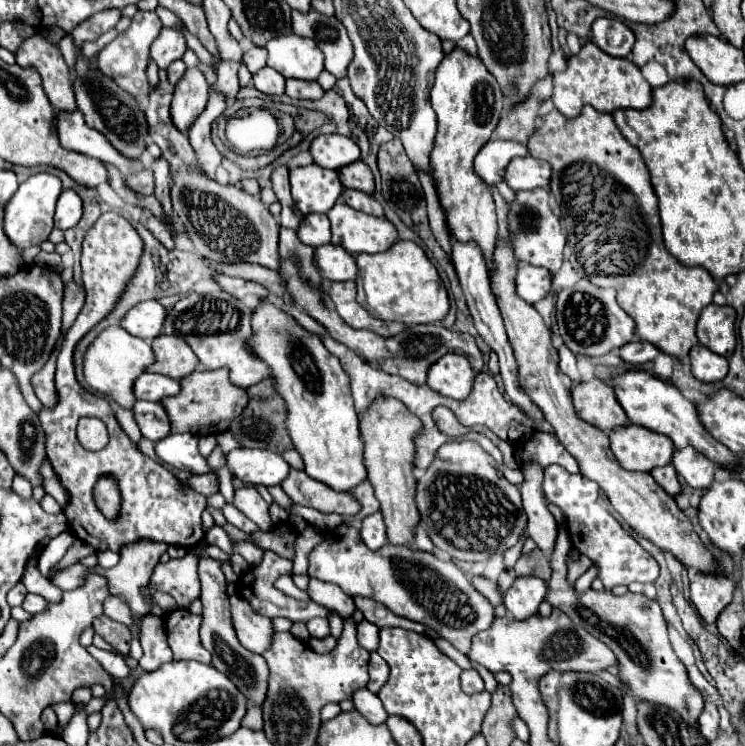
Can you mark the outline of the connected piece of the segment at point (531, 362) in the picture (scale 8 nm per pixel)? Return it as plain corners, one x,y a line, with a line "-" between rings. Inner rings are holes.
498,245
494,251
494,263
496,263
496,273
492,275
492,293
496,295
496,303
502,313
508,339
514,347
520,385
526,391
526,395
542,409
546,421
554,427
558,441
578,461
580,473
600,485
600,489
608,495
612,507
640,537
652,541
658,549
672,553
688,571
700,569
700,573
704,573
708,569
716,569
716,557
708,553
708,545
698,537
698,533
692,527
692,521
682,513
676,499
668,495
652,479
650,473
626,471
612,455
608,445
608,435
588,425
574,413
572,399
570,399
572,381
558,367
558,351
552,347
550,329
542,321
540,313
530,303
526,303
516,295
514,277
516,277
518,261
512,249
508,245

